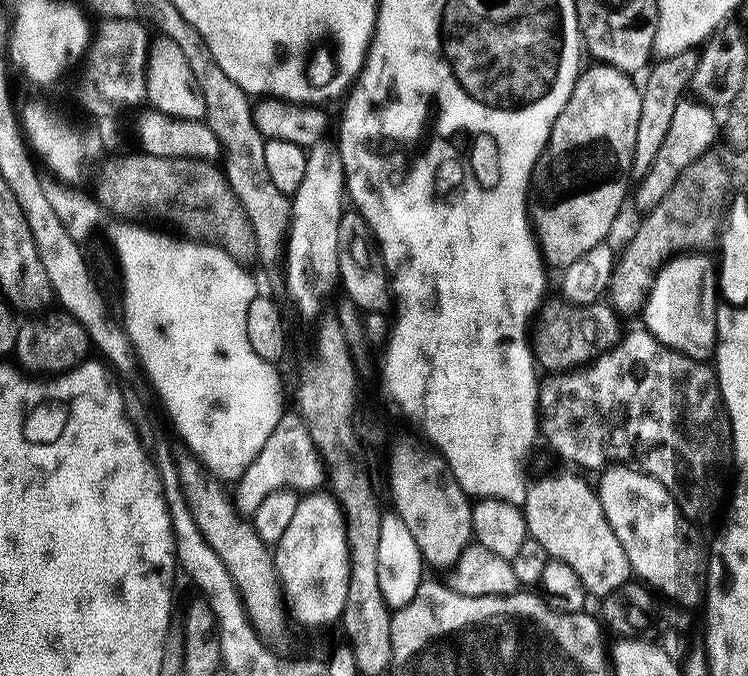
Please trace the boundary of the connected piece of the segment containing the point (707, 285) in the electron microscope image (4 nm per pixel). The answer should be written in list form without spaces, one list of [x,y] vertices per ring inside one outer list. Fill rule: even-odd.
[[[684,254],[670,260],[666,271],[657,279],[644,303],[643,327],[667,348],[705,362],[713,359],[716,351],[716,310],[718,307],[718,272],[704,254]]]

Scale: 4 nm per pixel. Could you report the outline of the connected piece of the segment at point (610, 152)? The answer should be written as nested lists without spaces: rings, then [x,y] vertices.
[[[607,66],[592,67],[596,68],[589,72],[588,69],[581,71],[577,76],[574,90],[566,106],[562,106],[562,114],[558,114],[552,123],[548,145],[532,172],[532,183],[528,190],[530,227],[539,255],[549,269],[566,269],[570,262],[578,262],[586,250],[594,250],[594,246],[605,243],[609,239],[608,231],[620,216],[624,199],[630,196],[628,179],[634,176],[632,163],[638,138],[638,114],[642,114],[641,89],[627,72]]]

